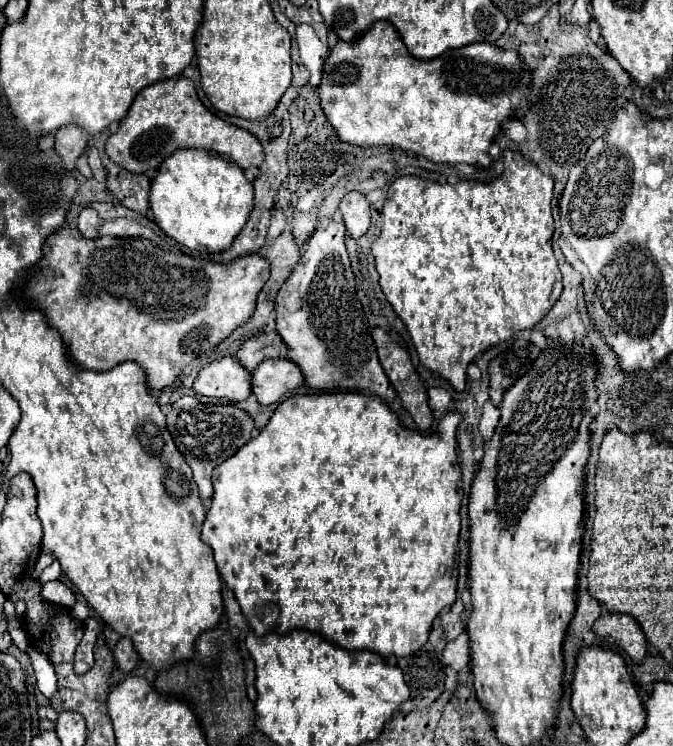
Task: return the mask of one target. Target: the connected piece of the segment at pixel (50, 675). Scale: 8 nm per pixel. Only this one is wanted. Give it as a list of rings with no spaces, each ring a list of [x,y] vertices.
[[[29,648],[27,654],[29,654],[33,670],[35,670],[39,692],[43,692],[47,698],[53,696],[53,692],[57,690],[57,676],[53,672],[53,664],[49,664],[47,656],[35,648]]]

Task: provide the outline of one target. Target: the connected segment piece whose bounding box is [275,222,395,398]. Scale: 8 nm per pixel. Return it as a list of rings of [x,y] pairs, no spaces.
[[[329,222],[325,228],[315,230],[309,238],[309,246],[301,260],[293,268],[291,276],[283,282],[283,288],[275,298],[277,312],[277,332],[287,344],[287,358],[293,360],[303,376],[305,386],[315,390],[353,390],[375,394],[381,398],[395,398],[395,390],[387,380],[371,338],[371,328],[363,316],[363,306],[355,296],[355,276],[351,272],[347,248],[345,248],[345,226],[341,222]]]

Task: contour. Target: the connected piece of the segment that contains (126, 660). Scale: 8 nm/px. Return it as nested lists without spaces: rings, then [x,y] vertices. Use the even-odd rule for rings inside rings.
[[[121,638],[121,640],[117,642],[113,654],[115,654],[115,660],[117,660],[117,668],[119,668],[121,672],[125,672],[125,674],[131,672],[131,670],[141,662],[139,654],[137,654],[135,648],[133,648],[131,638]]]

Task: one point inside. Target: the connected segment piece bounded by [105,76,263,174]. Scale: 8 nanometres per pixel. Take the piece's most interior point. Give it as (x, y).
(167, 115)

